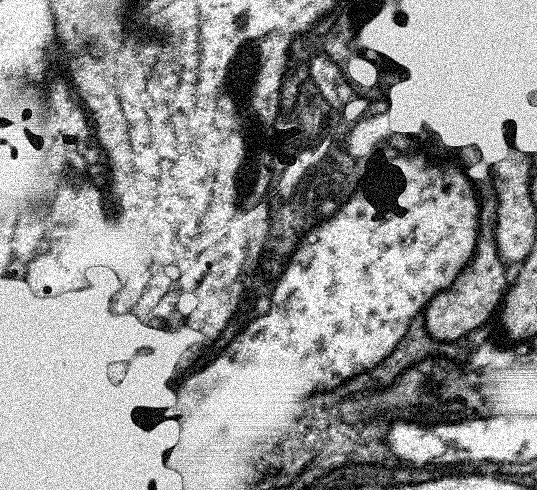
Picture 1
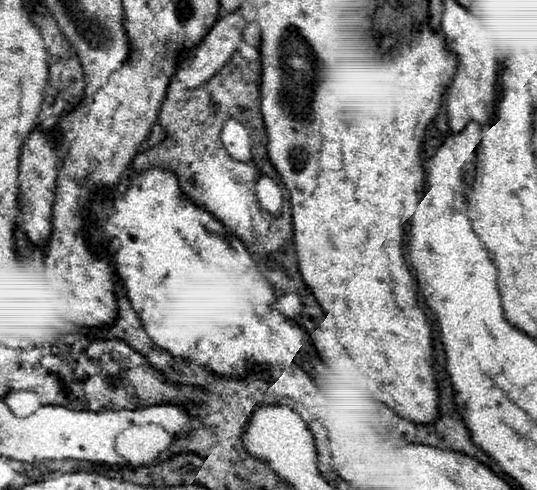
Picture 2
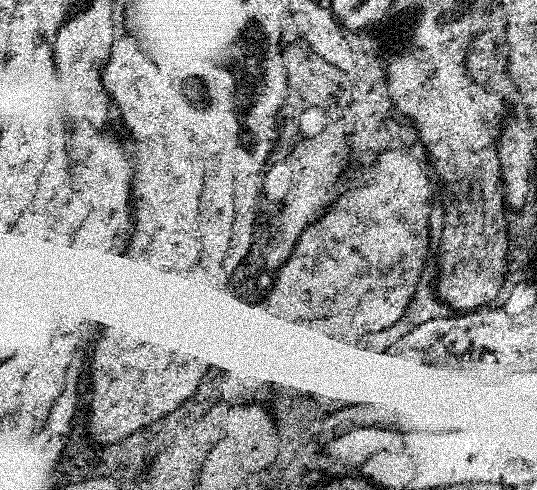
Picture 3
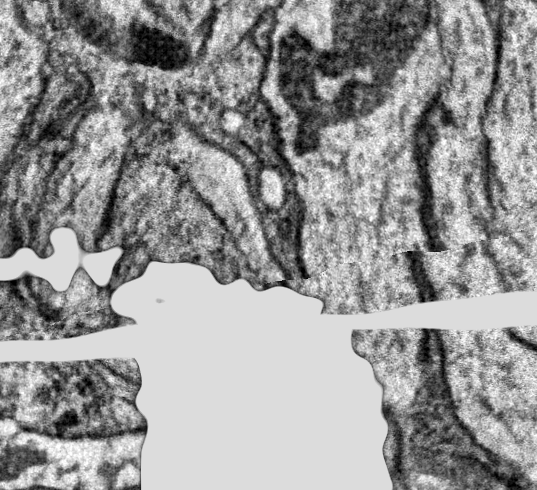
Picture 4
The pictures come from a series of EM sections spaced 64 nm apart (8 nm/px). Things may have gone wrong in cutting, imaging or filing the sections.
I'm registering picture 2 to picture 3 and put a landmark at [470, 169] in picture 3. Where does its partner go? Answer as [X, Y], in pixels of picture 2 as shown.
[82, 199]

